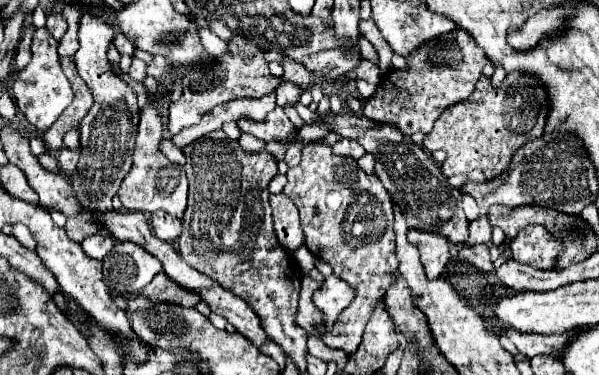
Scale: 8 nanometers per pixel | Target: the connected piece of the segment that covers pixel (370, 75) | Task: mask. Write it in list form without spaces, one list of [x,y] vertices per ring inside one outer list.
[[[362,61],[354,71],[346,73],[344,79],[346,79],[346,81],[358,81],[358,79],[364,79],[364,81],[368,81],[368,83],[378,85],[380,79],[382,79],[382,73],[380,73],[378,65],[370,63],[370,61]]]

